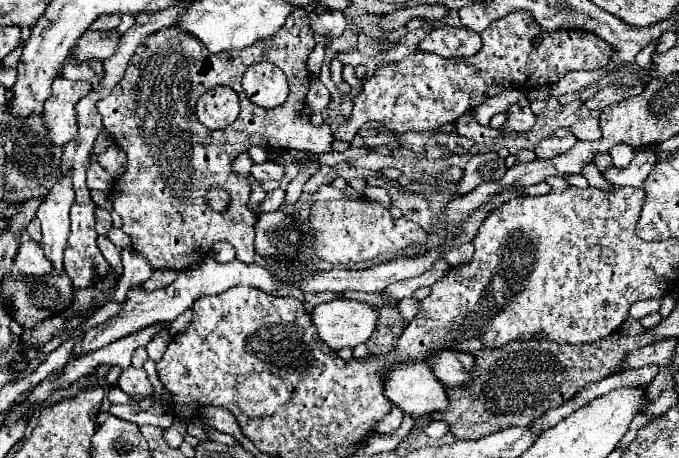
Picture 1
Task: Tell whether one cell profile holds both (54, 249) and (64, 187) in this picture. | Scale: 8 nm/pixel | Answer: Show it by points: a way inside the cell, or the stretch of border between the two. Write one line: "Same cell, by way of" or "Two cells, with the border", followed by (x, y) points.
Same cell, by way of (61, 207)

